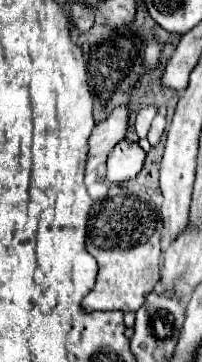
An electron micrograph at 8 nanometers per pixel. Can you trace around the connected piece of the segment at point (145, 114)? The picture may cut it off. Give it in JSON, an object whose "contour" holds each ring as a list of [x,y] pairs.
{"contour":[[[149,104],[149,106],[143,106],[137,110],[137,116],[135,116],[135,130],[139,134],[139,138],[145,138],[147,132],[149,132],[149,126],[151,126],[151,120],[155,118],[157,114],[157,106]]]}

